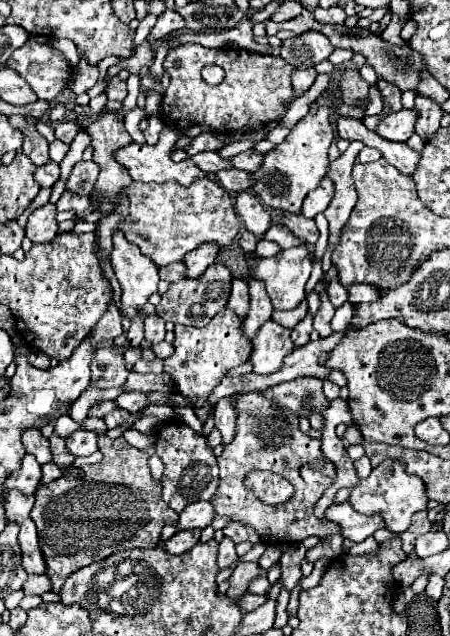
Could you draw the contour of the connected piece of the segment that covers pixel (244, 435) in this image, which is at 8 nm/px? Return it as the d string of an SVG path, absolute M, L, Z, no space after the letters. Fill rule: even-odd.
M243 393L235 399L235 439L223 449L219 457L219 487L211 503L215 503L217 515L231 515L233 519L251 525L261 541L269 544L301 543L305 537L327 537L341 533L335 523L327 519L317 519L313 507L323 491L333 483L337 471L335 465L321 453L319 439L311 439L301 433L299 417L295 411L279 407L275 401L259 393ZM253 469L265 469L273 473L283 473L283 477L295 487L295 493L287 505L265 505L261 503L249 487L245 487L245 475Z

